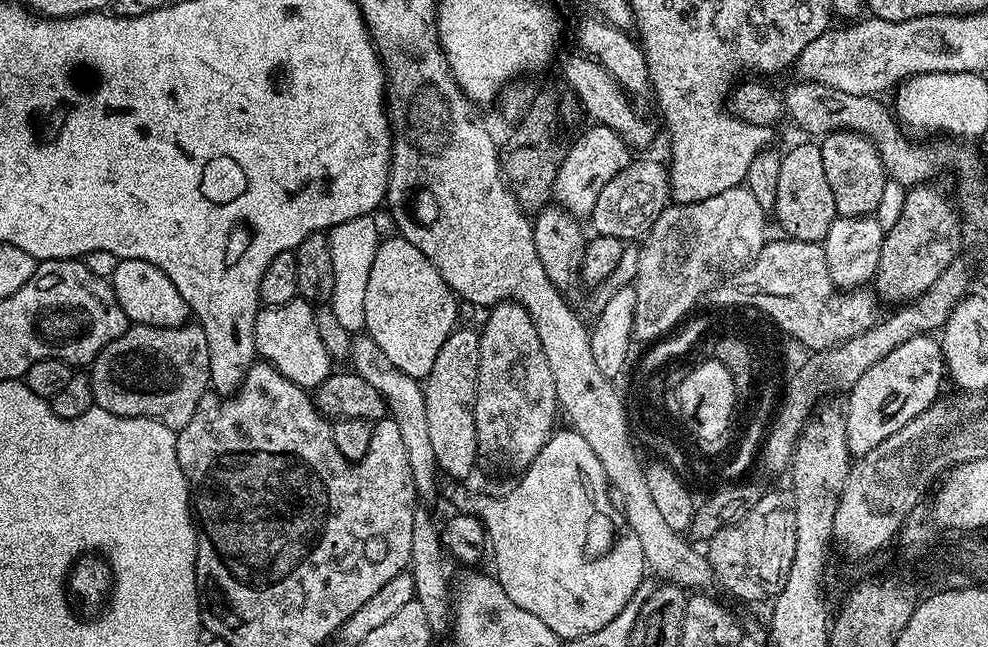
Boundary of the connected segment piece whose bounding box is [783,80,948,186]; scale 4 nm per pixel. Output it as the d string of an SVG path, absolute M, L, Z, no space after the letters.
M800 80L795 82L788 88L788 92L783 93L784 106L787 115L792 116L792 120L804 132L809 132L809 137L823 138L829 136L831 132L859 132L862 136L874 142L874 146L878 150L878 154L884 163L884 170L888 173L893 181L896 180L903 186L915 186L933 179L932 175L940 168L940 163L947 158L948 152L942 145L936 144L933 148L927 148L927 143L917 142L915 139L909 138L902 131L901 125L898 123L895 115L883 104L883 99L874 96L859 96L858 94L846 94L843 90L834 90L830 86L822 86L815 84L812 80Z

